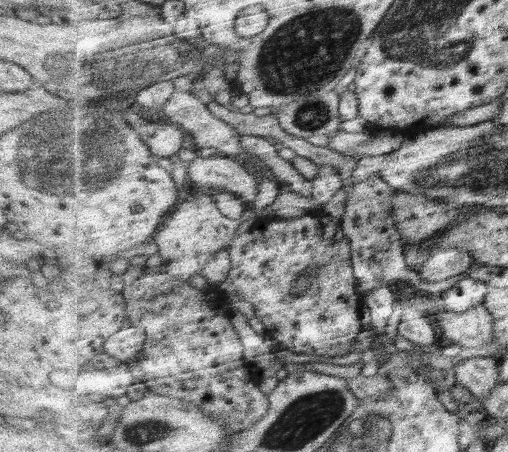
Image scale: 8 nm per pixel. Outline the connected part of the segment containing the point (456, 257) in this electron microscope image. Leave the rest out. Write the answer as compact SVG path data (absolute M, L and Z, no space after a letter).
M442 249L431 255L420 273L425 280L436 283L467 273L474 267L476 264L470 251Z

